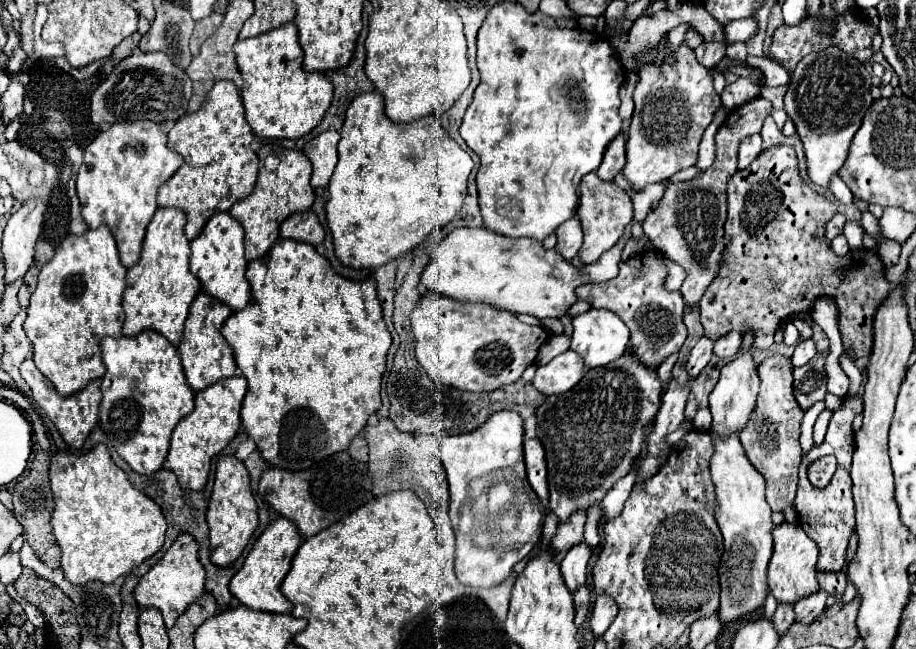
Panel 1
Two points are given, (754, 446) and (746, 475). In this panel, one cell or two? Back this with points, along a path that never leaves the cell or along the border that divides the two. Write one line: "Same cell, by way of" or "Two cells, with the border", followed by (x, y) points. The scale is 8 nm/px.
Two cells, with the border (739, 434), (739, 439), (747, 459), (765, 478), (766, 500), (772, 512)

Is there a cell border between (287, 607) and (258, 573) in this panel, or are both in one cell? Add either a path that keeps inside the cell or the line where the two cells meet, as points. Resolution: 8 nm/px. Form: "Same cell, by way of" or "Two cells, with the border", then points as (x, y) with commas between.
Same cell, by way of (278, 605), (259, 592)

